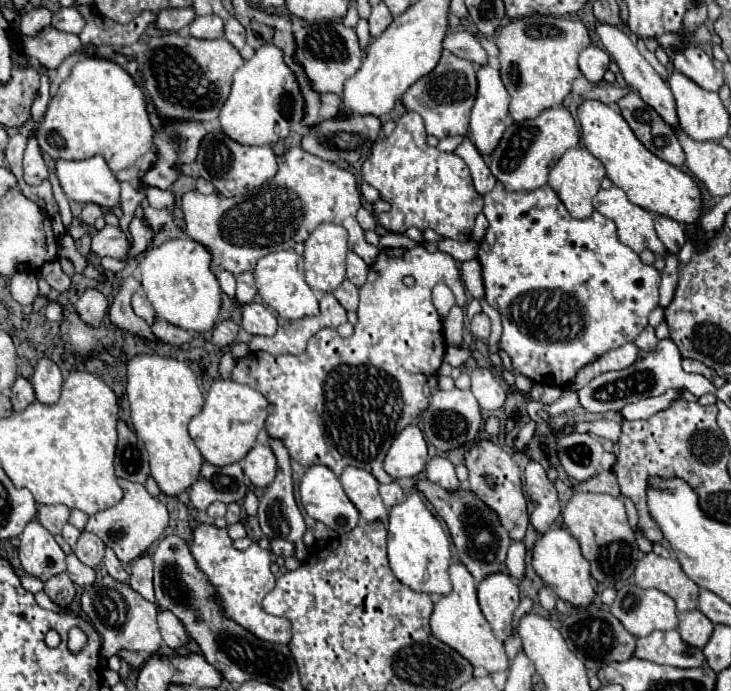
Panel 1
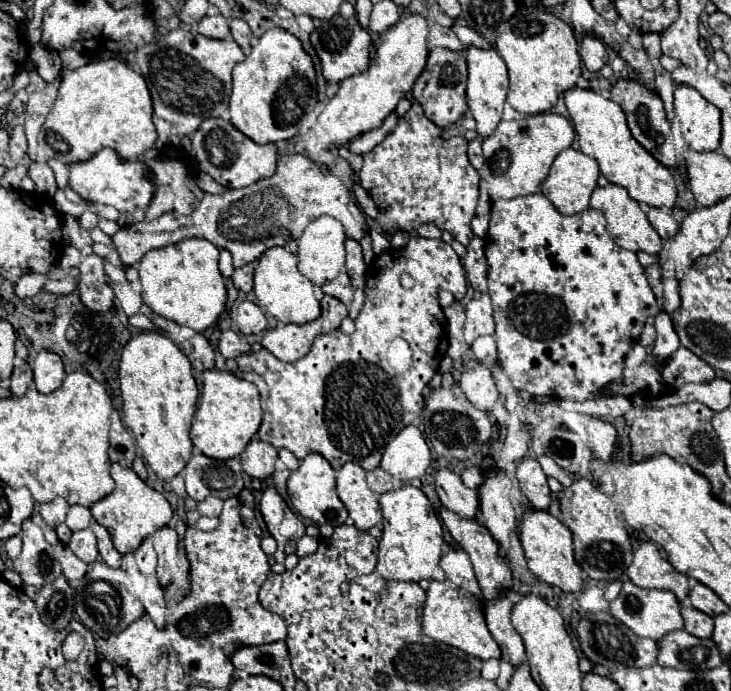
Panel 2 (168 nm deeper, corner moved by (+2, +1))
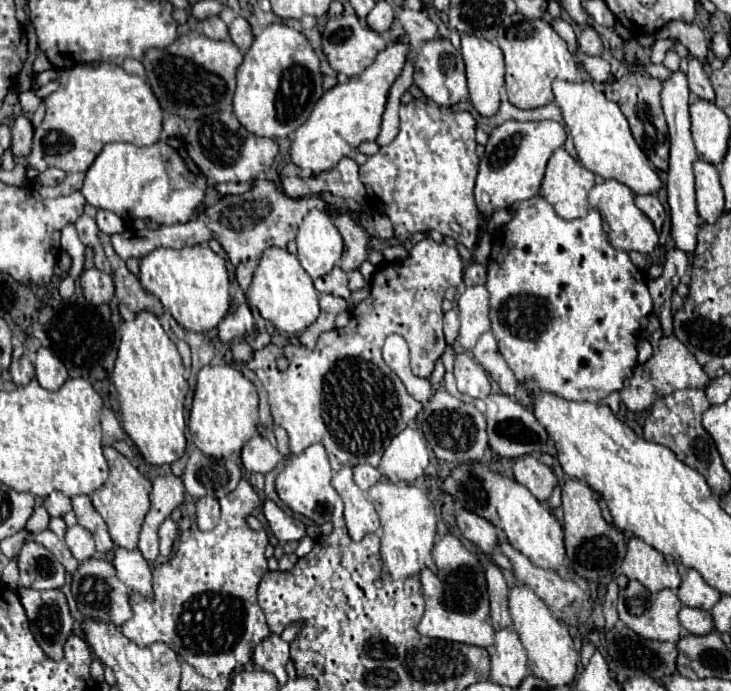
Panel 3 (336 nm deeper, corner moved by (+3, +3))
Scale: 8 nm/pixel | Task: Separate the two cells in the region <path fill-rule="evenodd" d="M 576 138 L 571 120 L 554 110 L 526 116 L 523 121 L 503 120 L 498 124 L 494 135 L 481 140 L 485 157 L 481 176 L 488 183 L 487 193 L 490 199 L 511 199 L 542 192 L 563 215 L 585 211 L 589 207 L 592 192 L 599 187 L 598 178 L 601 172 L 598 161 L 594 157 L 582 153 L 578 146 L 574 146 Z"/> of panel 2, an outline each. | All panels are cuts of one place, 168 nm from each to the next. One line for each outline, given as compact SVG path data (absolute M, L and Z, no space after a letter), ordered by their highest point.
M544 111L529 115L522 121L503 120L494 135L481 140L485 157L481 176L488 183L490 199L511 199L542 192L542 183L561 151L574 146L577 135L571 120L556 113Z
M570 146L556 156L548 176L542 183L542 194L546 195L563 215L580 213L589 207L592 192L599 187L600 174L598 161L594 157L579 151L578 146Z

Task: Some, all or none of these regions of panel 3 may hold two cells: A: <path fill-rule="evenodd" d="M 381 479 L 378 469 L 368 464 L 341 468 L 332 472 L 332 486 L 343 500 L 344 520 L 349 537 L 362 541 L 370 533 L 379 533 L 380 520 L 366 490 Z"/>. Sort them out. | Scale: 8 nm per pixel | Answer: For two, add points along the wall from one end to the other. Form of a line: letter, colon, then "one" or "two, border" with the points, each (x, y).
A: two, border (352, 468), (352, 479), (365, 491)

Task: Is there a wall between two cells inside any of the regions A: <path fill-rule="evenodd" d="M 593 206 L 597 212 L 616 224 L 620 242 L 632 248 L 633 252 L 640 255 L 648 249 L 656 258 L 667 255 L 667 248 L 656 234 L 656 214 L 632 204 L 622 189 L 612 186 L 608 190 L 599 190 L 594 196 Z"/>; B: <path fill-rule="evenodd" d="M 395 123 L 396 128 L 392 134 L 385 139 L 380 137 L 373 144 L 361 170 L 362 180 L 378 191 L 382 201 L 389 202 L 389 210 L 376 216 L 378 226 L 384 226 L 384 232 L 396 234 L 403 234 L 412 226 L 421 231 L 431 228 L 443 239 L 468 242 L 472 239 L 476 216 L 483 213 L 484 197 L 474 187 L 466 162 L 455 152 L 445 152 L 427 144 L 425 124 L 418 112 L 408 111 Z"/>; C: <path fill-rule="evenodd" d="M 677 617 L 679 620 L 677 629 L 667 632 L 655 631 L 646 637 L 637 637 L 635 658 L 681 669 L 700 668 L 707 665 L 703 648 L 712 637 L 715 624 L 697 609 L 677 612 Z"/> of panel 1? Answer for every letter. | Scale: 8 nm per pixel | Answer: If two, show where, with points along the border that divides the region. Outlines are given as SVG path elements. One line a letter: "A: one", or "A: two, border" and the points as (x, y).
A: one
B: one
C: two, border (677, 628), (679, 635), (687, 643), (702, 649)

